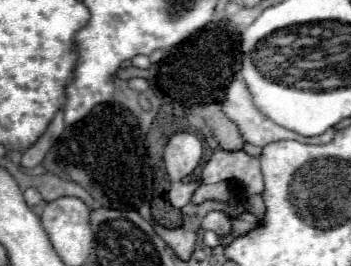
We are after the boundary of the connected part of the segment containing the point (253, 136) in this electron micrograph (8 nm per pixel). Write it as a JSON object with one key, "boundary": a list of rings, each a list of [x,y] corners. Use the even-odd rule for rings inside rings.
{"boundary":[[[233,81],[227,87],[221,109],[223,109],[225,117],[231,119],[237,125],[241,137],[247,143],[253,143],[253,145],[259,145],[259,147],[265,147],[269,143],[283,141],[283,139],[295,139],[295,141],[301,141],[301,143],[323,145],[323,143],[329,143],[335,135],[335,129],[327,129],[319,137],[301,137],[297,133],[291,133],[289,129],[283,129],[283,127],[275,125],[271,119],[263,117],[255,109],[255,105],[251,105],[251,95],[247,93],[247,87],[243,85],[243,81]]]}

